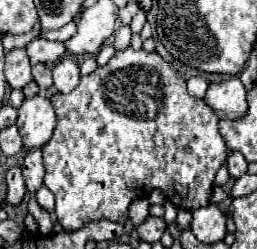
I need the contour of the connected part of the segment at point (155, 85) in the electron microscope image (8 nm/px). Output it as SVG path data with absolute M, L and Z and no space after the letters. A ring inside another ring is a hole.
M132 47L118 51L106 67L80 79L80 85L68 95L52 95L52 107L58 117L52 139L42 147L44 153L44 185L56 197L58 221L66 231L76 231L84 223L96 219L112 219L112 223L128 221L128 205L138 197L148 197L150 191L160 189L178 209L198 209L210 203L212 181L216 171L224 165L228 149L218 133L218 117L204 103L186 91L186 81L154 51L134 51ZM180 115L190 115L192 123L184 131L174 131Z

